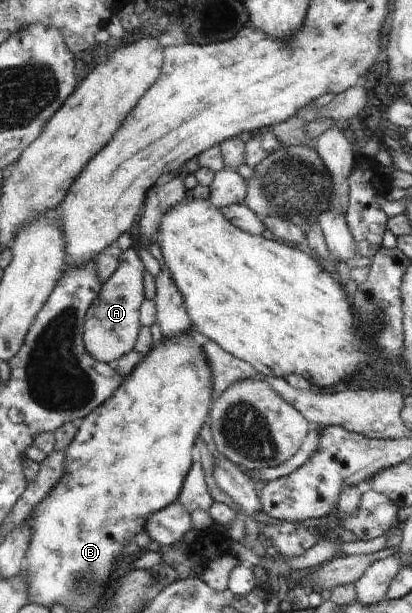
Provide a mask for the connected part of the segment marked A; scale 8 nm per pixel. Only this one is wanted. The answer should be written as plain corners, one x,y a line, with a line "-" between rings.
134,247
122,254
120,265
114,275
106,281
98,299
90,307
85,321
85,346
98,361
110,364
128,355
138,341
142,329
141,305
145,302
144,275
146,266

